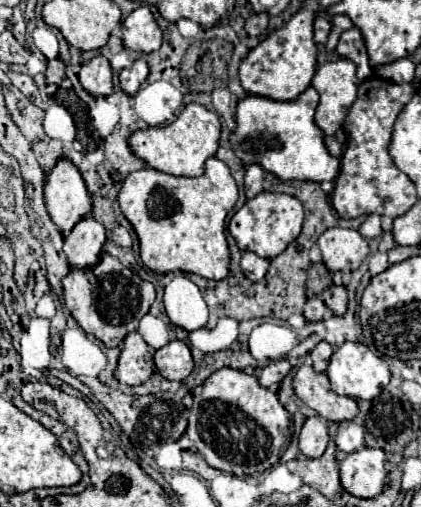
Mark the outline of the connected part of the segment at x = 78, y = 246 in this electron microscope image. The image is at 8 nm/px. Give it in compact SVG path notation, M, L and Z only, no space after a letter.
M85 217L65 237L63 251L65 251L71 267L89 269L89 267L97 265L103 243L105 243L103 225L99 221L95 221L93 217Z

